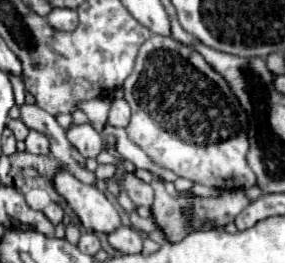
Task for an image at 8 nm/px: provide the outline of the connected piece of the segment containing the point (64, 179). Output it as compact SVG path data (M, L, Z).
M59 169L51 179L55 191L65 197L67 205L81 219L85 229L97 233L111 233L121 225L115 205L93 185L83 185L67 169Z

